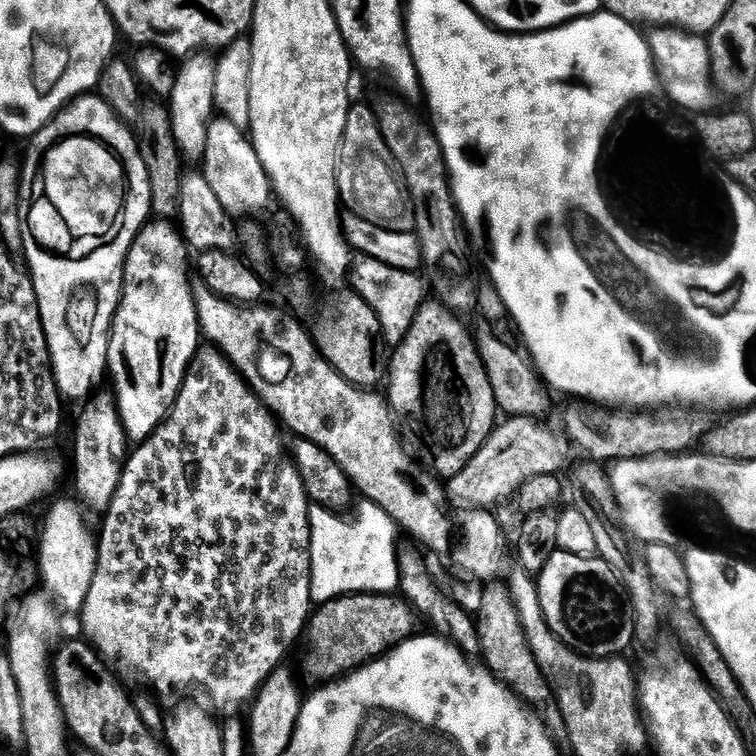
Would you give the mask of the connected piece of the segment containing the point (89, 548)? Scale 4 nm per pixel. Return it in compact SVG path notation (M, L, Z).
M60 500L51 508L44 524L42 520L38 536L38 568L47 588L62 600L63 606L70 612L79 613L93 584L99 547L86 524L85 509L77 504L72 500Z

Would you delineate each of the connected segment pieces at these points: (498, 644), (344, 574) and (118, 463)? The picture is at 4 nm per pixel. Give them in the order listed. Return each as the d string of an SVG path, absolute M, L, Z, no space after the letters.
M488 584L481 591L481 608L476 620L476 629L480 635L480 656L483 667L487 668L497 680L501 680L511 692L516 693L544 723L544 730L551 736L557 748L571 749L570 734L566 730L566 722L560 713L556 694L552 685L542 674L538 662L534 658L534 650L530 650L530 642L523 632L519 612L513 596L513 589L508 584Z
M371 502L357 503L356 517L353 520L342 520L327 508L309 507L310 538L312 539L312 599L317 605L342 596L353 594L392 594L400 586L400 568L397 566L398 529L396 523L377 504Z
M97 391L94 402L85 399L82 408L76 416L76 488L89 509L92 507L97 514L103 514L108 511L120 485L130 452L130 441L124 432L120 409L116 407L116 398L111 391Z

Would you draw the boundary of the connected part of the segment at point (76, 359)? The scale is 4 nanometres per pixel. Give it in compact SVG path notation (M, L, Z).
M85 94L76 97L71 104L60 109L56 113L54 119L35 136L31 137L28 148L27 157L22 164L22 175L18 180L18 204L21 209L30 206L30 180L34 176L36 164L40 154L48 148L54 146L60 138L70 138L70 140L82 140L84 138L84 130L86 130L86 138L98 138L92 142L104 142L106 138L120 148L120 152L124 152L124 156L130 156L130 170L134 170L134 174L130 174L130 182L132 182L132 194L130 194L130 202L126 208L126 226L124 232L120 234L114 232L108 236L106 242L98 244L88 256L78 256L78 254L44 254L44 252L72 252L74 250L74 236L35 236L25 231L22 236L22 253L28 259L32 285L36 291L38 298L38 306L40 307L40 317L42 318L42 326L46 334L46 342L48 349L52 355L52 373L56 376L56 385L60 391L61 397L77 402L83 401L91 395L93 389L97 387L96 380L103 374L105 375L108 367L108 337L112 331L112 319L116 316L116 308L120 304L120 291L124 288L124 259L128 257L130 250L130 234L134 234L134 230L140 230L144 227L142 218L150 218L152 216L152 203L150 202L150 174L146 174L146 164L142 162L142 154L136 145L136 138L133 129L129 127L125 121L121 120L117 114L110 114L112 107L99 95Z

